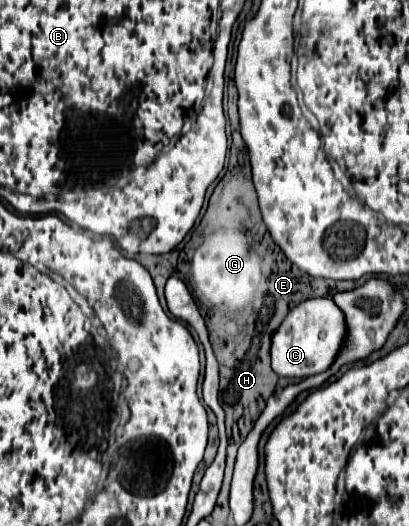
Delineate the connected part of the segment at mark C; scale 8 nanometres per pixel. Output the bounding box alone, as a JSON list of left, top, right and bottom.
[271,297,345,379]

